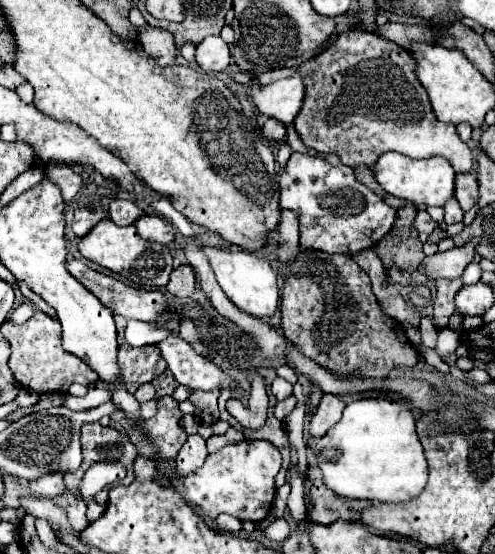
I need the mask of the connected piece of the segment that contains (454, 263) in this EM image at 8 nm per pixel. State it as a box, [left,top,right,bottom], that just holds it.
[424,241,476,279]

